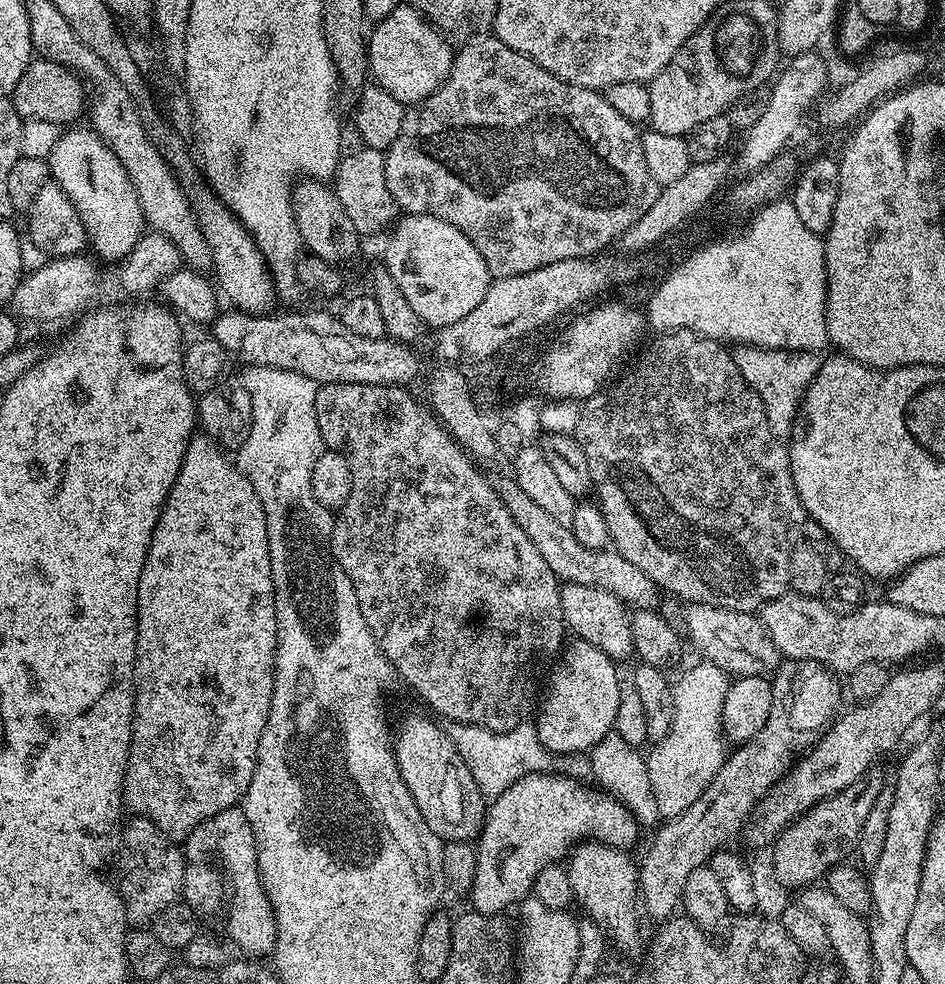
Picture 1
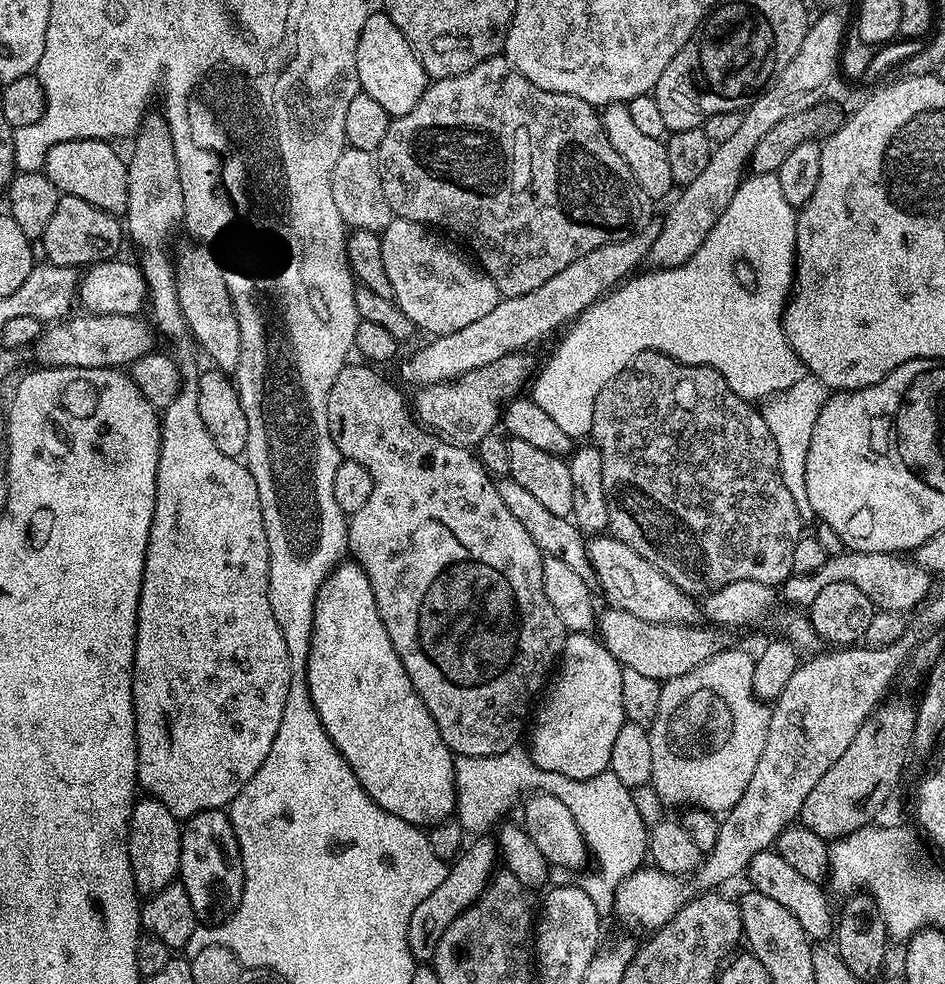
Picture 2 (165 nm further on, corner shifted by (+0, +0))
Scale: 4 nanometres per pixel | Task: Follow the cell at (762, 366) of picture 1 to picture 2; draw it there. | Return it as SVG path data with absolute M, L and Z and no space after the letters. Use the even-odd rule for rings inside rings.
M806 374L794 386L769 396L763 401L762 411L766 418L766 426L770 426L770 434L774 437L774 446L778 446L778 466L782 474L782 482L786 482L786 490L790 490L790 498L794 498L794 506L800 511L801 517L813 515L810 498L806 498L806 454L810 454L810 438L814 438L814 425L818 423L818 414L822 414L822 406L828 401L829 389L815 376Z

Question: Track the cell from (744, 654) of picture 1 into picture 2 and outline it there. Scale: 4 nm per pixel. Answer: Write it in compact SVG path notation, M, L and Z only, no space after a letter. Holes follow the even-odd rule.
M596 534L587 541L588 557L596 571L600 583L599 589L608 598L607 603L613 608L621 608L642 622L659 624L696 624L698 604L689 593L683 592L658 566L646 562L642 554L634 554L630 546L611 534ZM697 616L697 618L696 618Z

